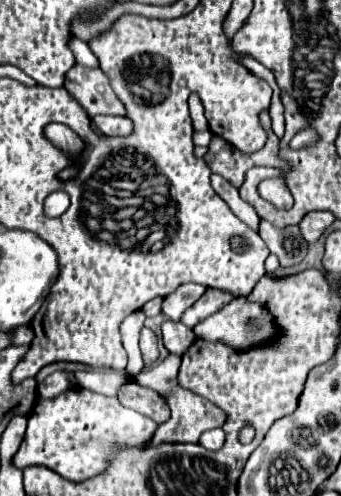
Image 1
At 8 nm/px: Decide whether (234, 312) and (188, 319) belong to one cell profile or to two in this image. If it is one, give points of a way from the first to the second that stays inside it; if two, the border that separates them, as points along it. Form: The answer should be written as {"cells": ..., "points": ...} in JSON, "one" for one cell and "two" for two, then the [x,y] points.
{"cells":"two","points":[[193,329],[195,329],[196,324],[205,320],[208,316],[222,311],[222,308],[225,308],[235,297]]}

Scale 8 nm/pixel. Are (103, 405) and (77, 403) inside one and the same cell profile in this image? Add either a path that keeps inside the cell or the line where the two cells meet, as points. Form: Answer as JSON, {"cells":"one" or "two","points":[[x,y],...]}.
{"cells":"one","points":[[95,408]]}

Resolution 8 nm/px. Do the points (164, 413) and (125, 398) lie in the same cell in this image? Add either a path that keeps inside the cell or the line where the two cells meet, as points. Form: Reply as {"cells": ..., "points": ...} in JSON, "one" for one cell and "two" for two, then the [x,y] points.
{"cells":"one","points":[[157,408],[137,402]]}

